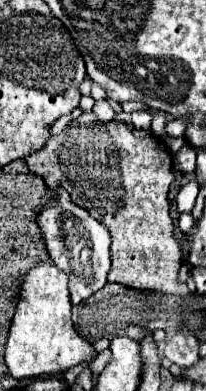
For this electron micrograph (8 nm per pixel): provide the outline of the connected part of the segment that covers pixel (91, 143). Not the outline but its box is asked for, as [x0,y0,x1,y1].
[25,113,190,299]

